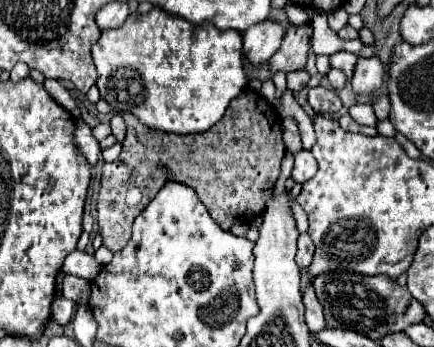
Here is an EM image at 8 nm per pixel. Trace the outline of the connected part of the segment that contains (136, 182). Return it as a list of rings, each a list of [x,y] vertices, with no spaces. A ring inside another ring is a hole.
[[[243,90],[237,98],[231,100],[225,116],[211,126],[211,130],[205,130],[203,134],[163,134],[161,130],[151,130],[143,126],[133,114],[123,112],[121,114],[127,124],[127,136],[123,140],[123,150],[115,162],[103,164],[103,176],[101,176],[101,190],[99,190],[99,202],[97,202],[97,222],[99,222],[99,234],[103,236],[103,246],[107,246],[111,252],[121,250],[129,238],[131,238],[131,226],[133,220],[149,206],[149,202],[155,198],[155,194],[165,186],[167,180],[181,182],[195,190],[197,198],[203,202],[211,218],[223,228],[229,230],[235,224],[251,224],[255,216],[263,212],[265,204],[265,188],[271,180],[277,180],[281,170],[281,158],[285,156],[285,144],[281,138],[281,118],[273,104],[269,104],[259,92],[255,90]]]

